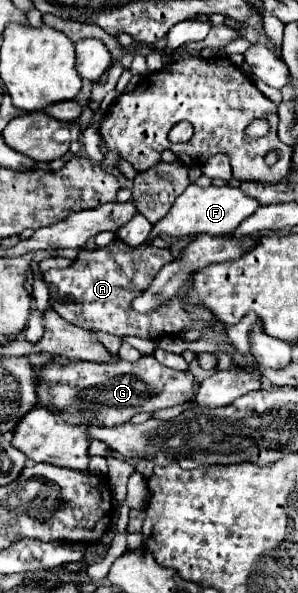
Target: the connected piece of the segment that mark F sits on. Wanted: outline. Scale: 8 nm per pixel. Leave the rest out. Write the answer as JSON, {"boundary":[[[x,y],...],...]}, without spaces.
{"boundary":[[[191,184],[185,188],[185,192],[175,200],[175,204],[171,206],[171,212],[159,220],[159,224],[153,226],[153,232],[157,236],[165,234],[165,236],[173,236],[173,238],[181,238],[181,236],[193,236],[193,234],[233,234],[235,228],[249,218],[261,204],[251,198],[249,194],[245,194],[241,188],[233,188],[233,186],[207,186],[201,188],[197,184]]]}

